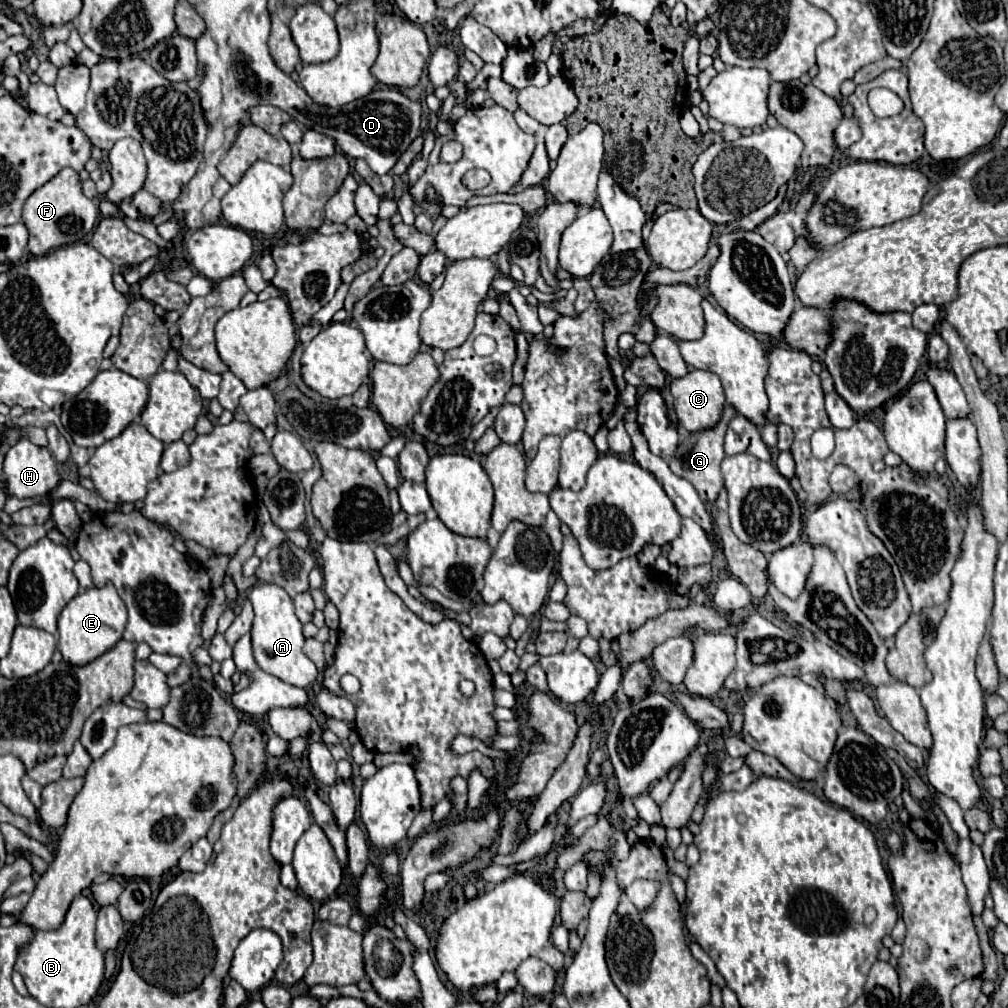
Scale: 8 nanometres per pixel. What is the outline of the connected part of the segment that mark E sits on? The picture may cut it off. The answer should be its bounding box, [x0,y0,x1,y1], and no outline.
[57,583,127,667]

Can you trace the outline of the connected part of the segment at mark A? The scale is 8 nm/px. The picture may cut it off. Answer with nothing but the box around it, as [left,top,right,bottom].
[249,583,317,687]

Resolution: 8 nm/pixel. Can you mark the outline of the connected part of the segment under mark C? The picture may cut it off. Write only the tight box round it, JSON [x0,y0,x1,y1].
[669,369,725,433]

